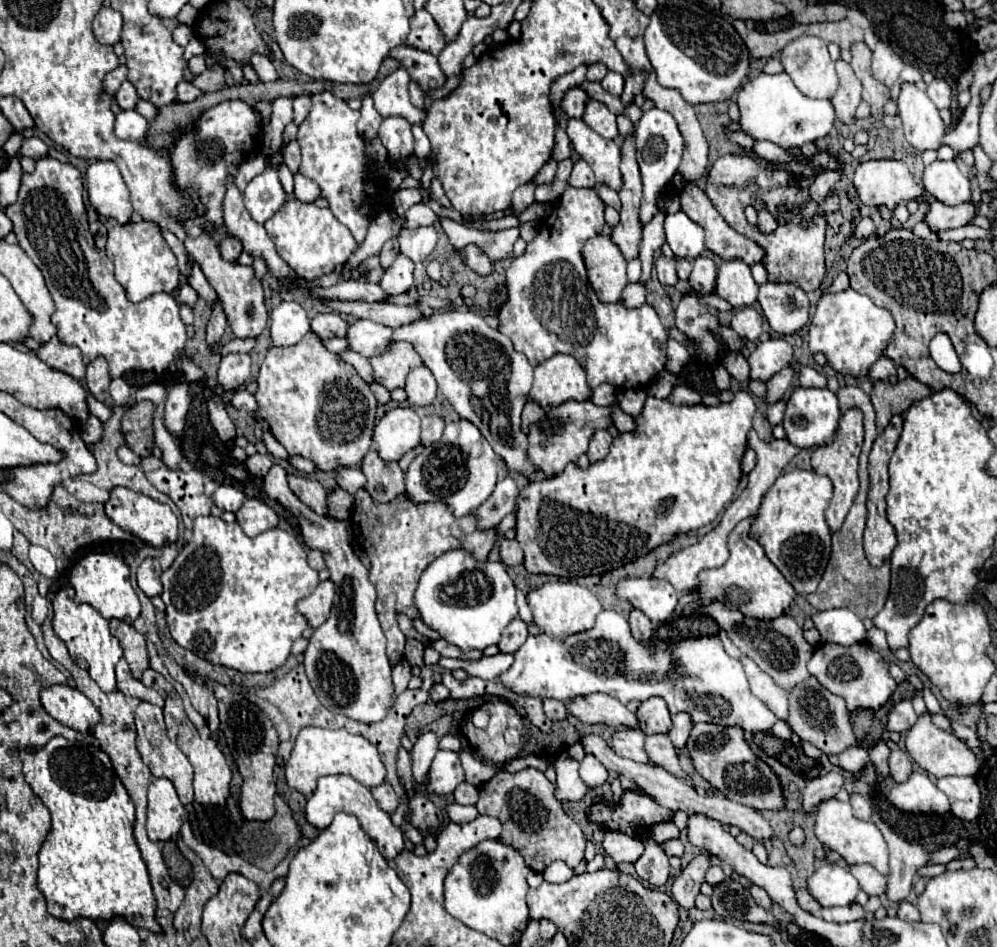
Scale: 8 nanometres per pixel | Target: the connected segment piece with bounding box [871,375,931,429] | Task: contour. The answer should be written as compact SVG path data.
M911 375L897 383L875 381L871 391L871 403L877 411L877 427L887 427L893 415L903 415L915 401L929 395L931 389Z

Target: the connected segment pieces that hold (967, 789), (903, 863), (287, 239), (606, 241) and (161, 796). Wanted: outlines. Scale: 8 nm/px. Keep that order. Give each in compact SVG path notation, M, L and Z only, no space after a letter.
M941 777L937 787L949 797L951 811L963 819L973 821L981 809L981 793L973 777Z
M879 815L873 817L873 823L883 833L885 841L889 845L891 875L887 881L887 897L893 903L903 901L909 897L917 869L931 861L931 851L927 851L923 845L909 843L903 837L899 837L889 825L883 823L883 819Z
M297 199L287 201L285 207L273 215L273 219L265 221L265 229L269 239L273 239L281 259L303 279L315 279L331 273L337 265L345 263L357 247L351 231L339 223L329 209L301 203Z
M599 233L585 241L583 259L587 277L603 303L617 303L627 285L627 261L611 237Z
M155 779L149 785L147 835L153 841L171 841L187 820L187 810L169 779Z

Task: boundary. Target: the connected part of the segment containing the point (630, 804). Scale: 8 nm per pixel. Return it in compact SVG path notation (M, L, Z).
M623 793L619 805L593 805L591 807L591 821L603 823L611 831L625 831L633 833L633 827L639 825L643 829L649 829L651 825L659 821L667 821L673 817L671 809L665 809L657 805L647 795L637 793Z

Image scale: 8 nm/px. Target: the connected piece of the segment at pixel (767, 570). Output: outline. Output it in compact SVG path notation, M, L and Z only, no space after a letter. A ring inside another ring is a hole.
M753 517L741 521L729 535L727 547L729 547L729 559L725 565L717 567L717 569L705 569L699 575L699 585L681 595L679 603L675 607L675 613L671 615L673 619L683 615L683 609L699 609L705 607L709 603L723 601L729 609L739 609L743 615L749 615L753 619L761 619L761 621L769 621L775 619L779 615L785 613L785 609L789 609L791 601L795 599L795 589L785 581L785 577L779 573L779 569L767 559L763 547L749 537L749 527L753 523Z

